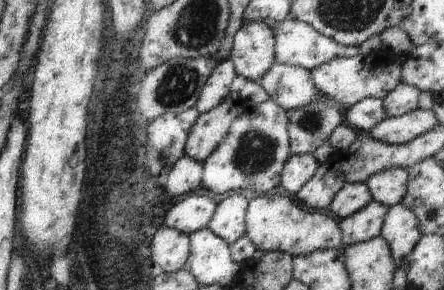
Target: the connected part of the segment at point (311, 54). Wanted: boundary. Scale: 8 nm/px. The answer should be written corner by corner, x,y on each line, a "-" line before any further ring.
284,19
273,33
275,61
307,68
310,72
333,58
353,57
360,52
358,47
344,46
326,38
310,24
298,19

